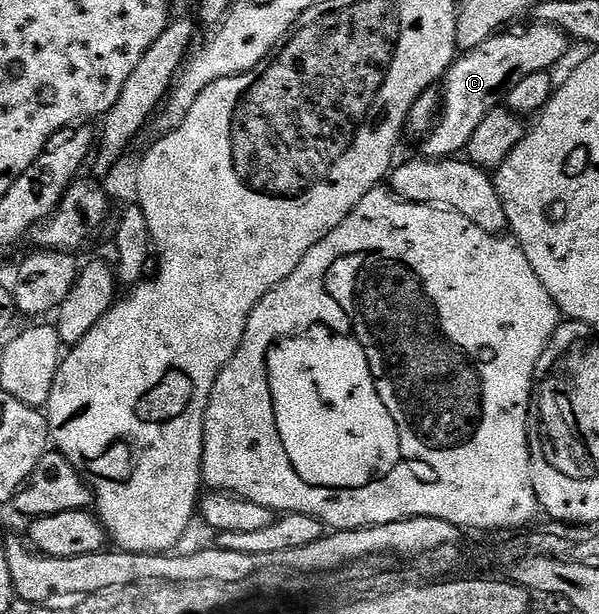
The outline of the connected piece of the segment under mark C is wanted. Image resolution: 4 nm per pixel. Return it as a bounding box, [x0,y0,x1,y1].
[422,21,569,159]

